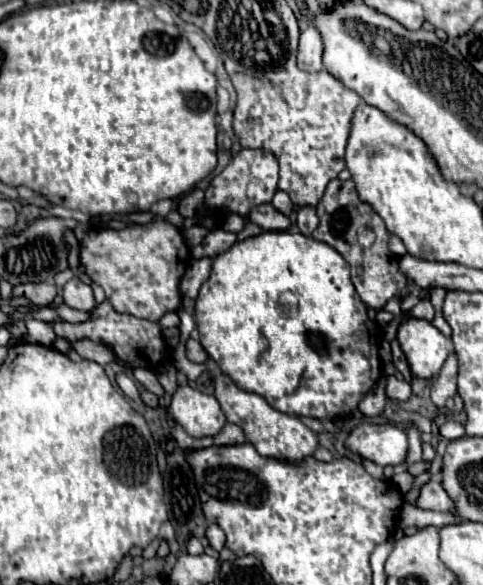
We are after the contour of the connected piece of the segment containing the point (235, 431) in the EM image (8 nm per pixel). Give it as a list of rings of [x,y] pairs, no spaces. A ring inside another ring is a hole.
[[[226,423],[226,427],[214,437],[214,445],[240,445],[246,443],[246,437],[242,433],[242,429],[234,423]]]

